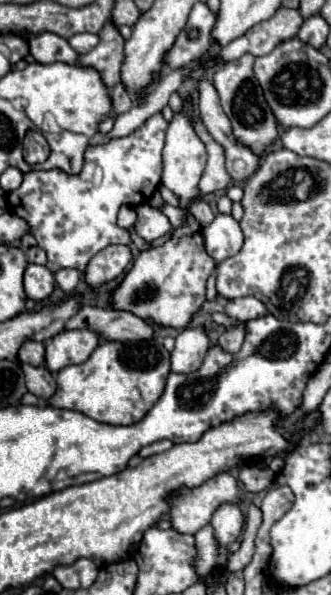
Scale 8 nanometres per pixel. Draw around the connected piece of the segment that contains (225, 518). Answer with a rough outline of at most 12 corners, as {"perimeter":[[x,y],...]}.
{"perimeter":[[222,504],[212,522],[216,540],[230,546],[244,528],[238,504]]}

